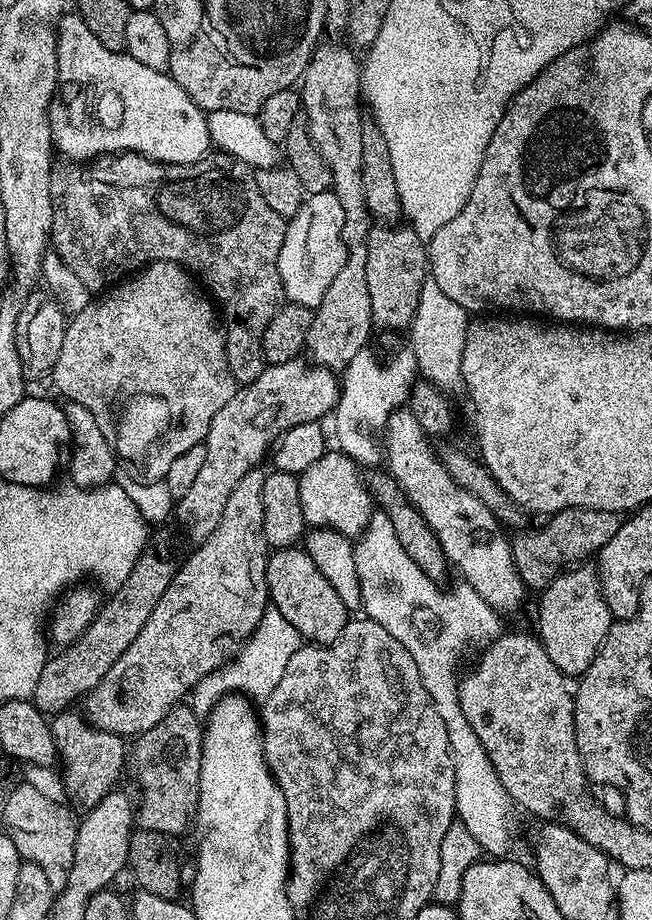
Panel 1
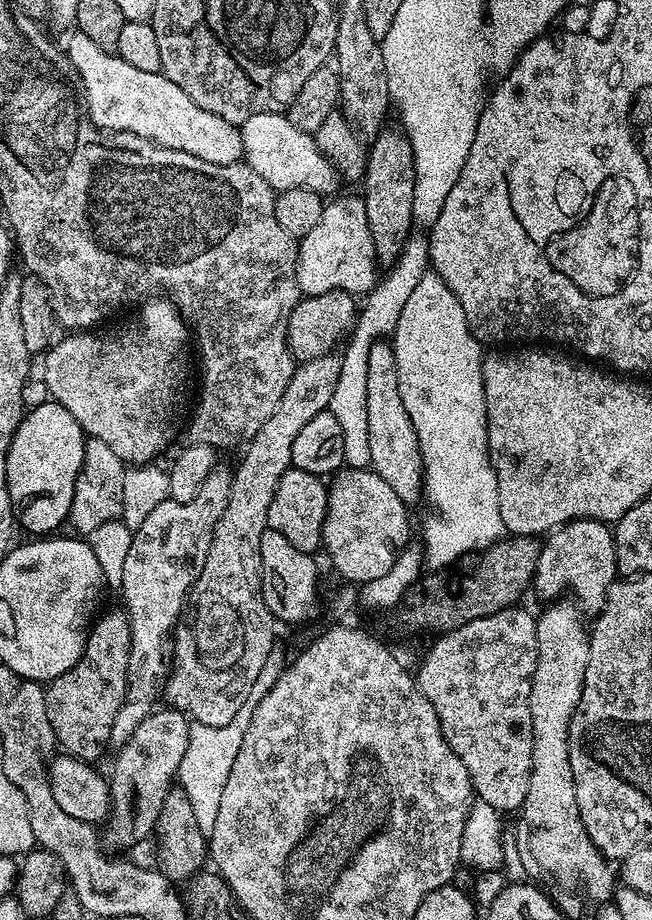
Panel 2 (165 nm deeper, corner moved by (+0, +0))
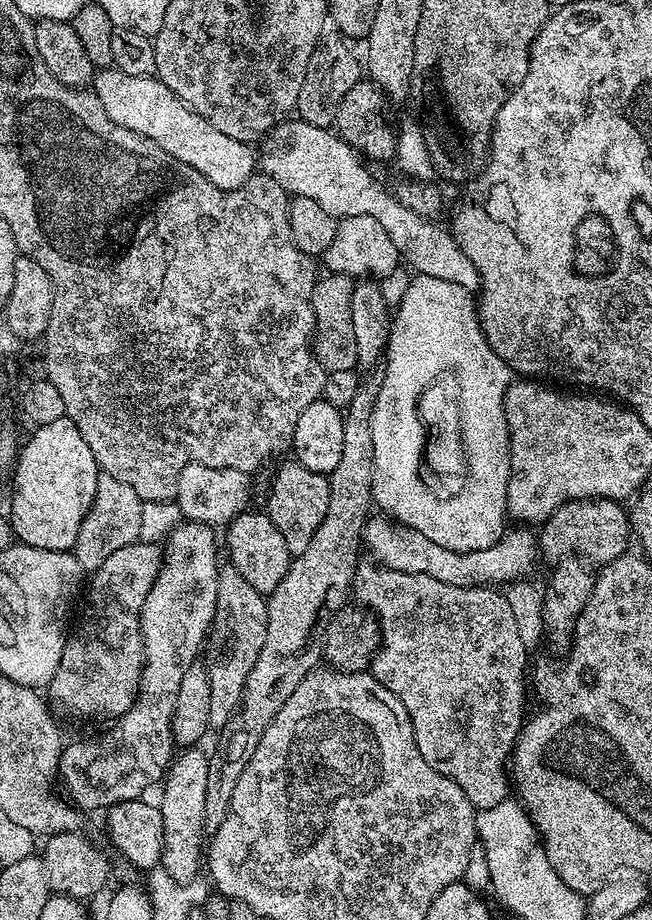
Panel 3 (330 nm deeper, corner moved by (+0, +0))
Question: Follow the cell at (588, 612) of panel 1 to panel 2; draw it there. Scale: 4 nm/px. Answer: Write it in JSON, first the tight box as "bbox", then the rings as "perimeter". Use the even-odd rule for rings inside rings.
{"bbox":[534,520,617,614],"perimeter":[[[571,520],[568,524],[560,525],[541,543],[534,592],[544,602],[552,602],[563,597],[567,593],[564,591],[569,588],[575,603],[585,613],[599,614],[604,609],[606,594],[617,578],[616,538],[613,529],[602,520]]]}

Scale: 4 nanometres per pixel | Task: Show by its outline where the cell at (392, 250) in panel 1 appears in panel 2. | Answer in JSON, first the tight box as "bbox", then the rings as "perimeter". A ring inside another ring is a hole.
{"bbox":[362,127,415,265],"perimeter":[[[382,127],[376,136],[371,137],[362,177],[362,185],[364,184],[362,199],[366,206],[366,222],[370,222],[370,238],[374,238],[376,259],[381,265],[395,264],[413,231],[412,207],[415,181],[414,150],[410,146],[408,137],[399,127]]]}

